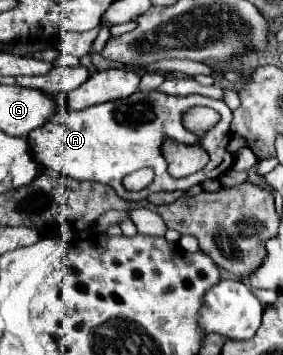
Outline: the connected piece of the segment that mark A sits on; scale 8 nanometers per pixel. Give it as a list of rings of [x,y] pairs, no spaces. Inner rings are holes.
[[[136,91],[130,97],[112,103],[100,103],[80,111],[70,111],[70,109],[58,111],[40,129],[34,129],[28,135],[28,141],[30,141],[30,151],[34,151],[32,155],[36,157],[34,161],[38,163],[40,169],[50,169],[68,175],[76,181],[106,183],[118,193],[118,197],[126,201],[140,201],[156,191],[178,191],[178,189],[186,191],[192,185],[204,183],[206,179],[214,179],[226,173],[232,165],[232,155],[226,151],[226,145],[230,141],[230,117],[232,111],[220,99],[212,99],[204,95],[166,95],[158,91]],[[198,105],[212,107],[222,115],[222,119],[214,125],[214,129],[206,131],[206,135],[200,139],[182,123],[184,113],[190,107],[198,107]],[[164,137],[170,137],[186,145],[198,143],[210,155],[210,163],[204,169],[196,171],[194,175],[182,179],[172,177],[166,171],[166,163],[162,163],[162,155],[160,155],[160,143]],[[142,167],[154,169],[154,181],[142,191],[136,193],[126,191],[122,187],[122,177]]]

